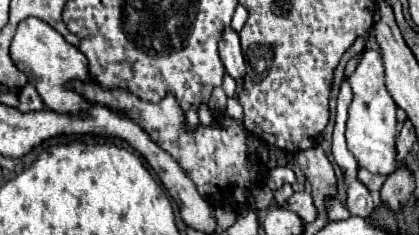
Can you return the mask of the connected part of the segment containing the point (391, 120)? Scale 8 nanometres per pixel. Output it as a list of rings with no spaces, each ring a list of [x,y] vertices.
[[[365,50],[359,56],[357,70],[349,78],[353,100],[349,104],[349,120],[347,120],[347,146],[351,154],[357,158],[359,166],[367,168],[373,174],[391,174],[395,172],[395,136],[397,136],[397,106],[385,88],[385,72],[383,60],[377,50]]]

